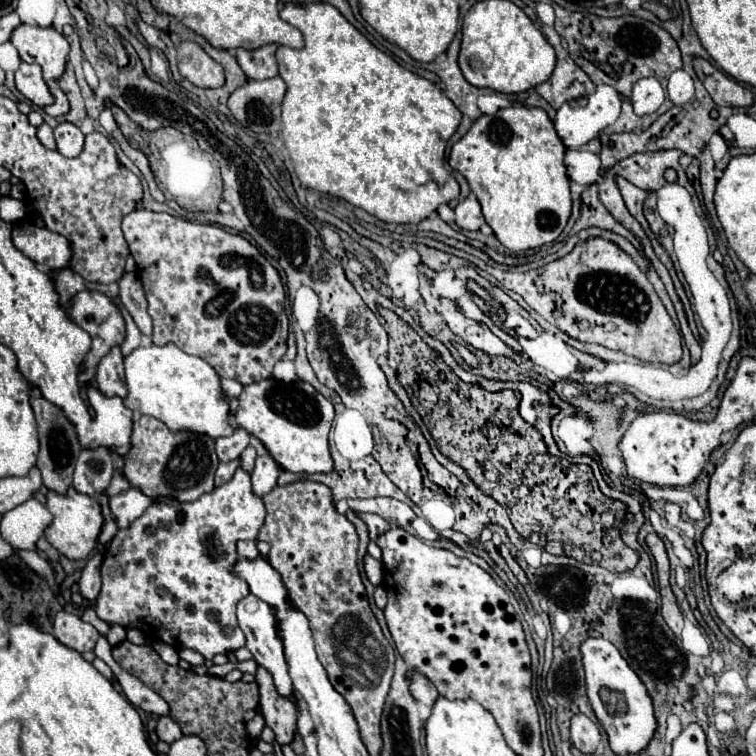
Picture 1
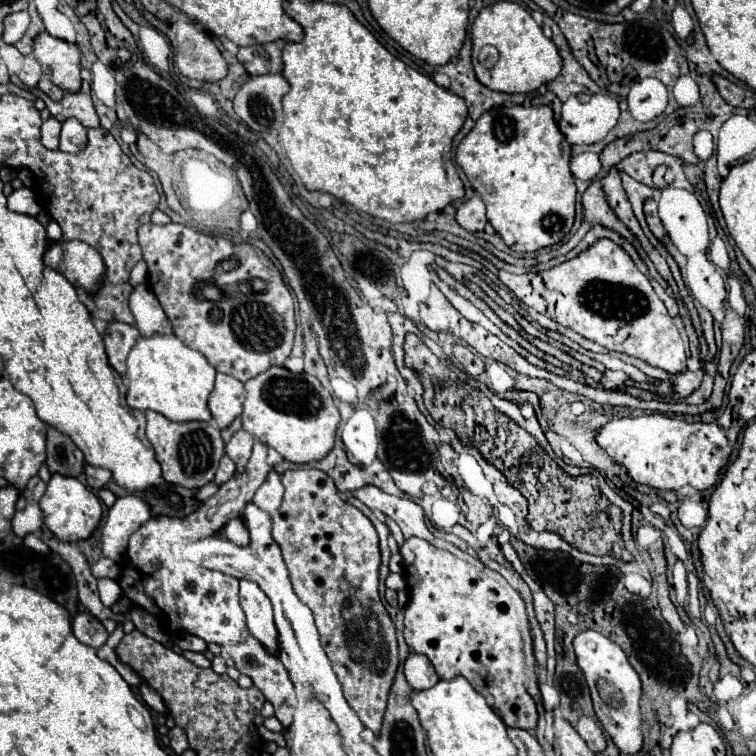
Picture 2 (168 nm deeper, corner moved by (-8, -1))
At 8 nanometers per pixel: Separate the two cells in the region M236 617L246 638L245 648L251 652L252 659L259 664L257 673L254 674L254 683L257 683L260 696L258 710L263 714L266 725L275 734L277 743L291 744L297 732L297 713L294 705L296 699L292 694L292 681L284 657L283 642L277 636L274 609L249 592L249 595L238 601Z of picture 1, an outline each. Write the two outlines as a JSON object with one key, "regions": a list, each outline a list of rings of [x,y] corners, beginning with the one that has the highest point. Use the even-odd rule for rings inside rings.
{"regions":[[[[249,595],[238,601],[236,606],[238,624],[246,638],[245,648],[251,652],[252,659],[261,667],[265,667],[274,679],[277,692],[283,697],[288,697],[296,702],[292,694],[292,681],[289,677],[287,660],[284,657],[283,642],[277,636],[274,609],[268,603],[264,603],[259,597]]],[[[259,666],[254,675],[260,696],[258,710],[266,725],[272,729],[279,745],[291,744],[297,732],[295,702],[277,692],[274,679],[265,667]]]]}

